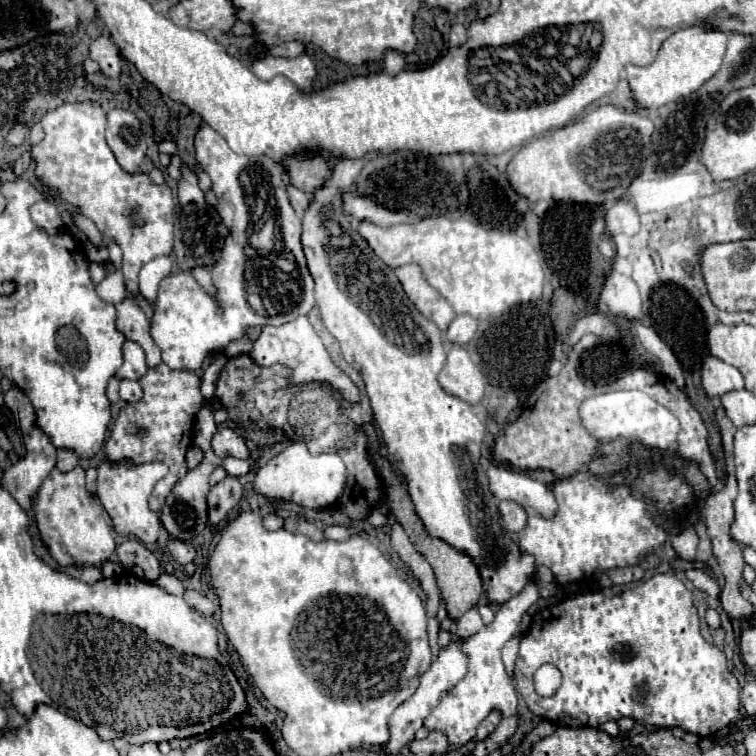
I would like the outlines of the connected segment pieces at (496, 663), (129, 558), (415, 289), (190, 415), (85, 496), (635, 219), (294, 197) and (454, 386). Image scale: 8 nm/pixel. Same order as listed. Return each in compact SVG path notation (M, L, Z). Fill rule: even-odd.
M529 582L521 594L513 596L509 602L501 604L495 620L489 626L483 626L475 636L467 638L461 644L461 650L469 656L469 672L465 678L433 708L433 712L425 718L425 728L427 730L437 730L443 732L449 740L451 746L463 746L475 738L477 726L481 720L487 718L491 710L499 710L503 716L515 716L517 714L517 704L519 696L513 686L513 678L505 672L503 660L501 660L501 648L505 642L517 632L523 614L531 604L539 600L539 590L535 582Z
M125 540L121 546L117 546L117 556L123 568L141 566L145 570L145 578L151 582L157 580L161 574L157 558L139 540Z
M407 264L395 268L399 282L403 284L405 294L415 304L415 308L427 318L433 320L441 330L445 330L451 320L457 316L451 304L425 280L419 264Z
M161 362L159 366L149 368L147 374L139 380L139 384L143 388L143 398L121 408L119 416L113 422L105 452L111 462L127 458L135 464L153 460L161 460L167 464L169 474L157 482L149 498L151 510L161 512L161 508L165 506L165 498L173 490L173 484L177 484L177 480L183 480L187 472L185 452L191 446L191 426L195 422L197 412L203 408L203 396L199 390L201 378L193 372L169 370L167 364Z
M81 466L69 472L53 468L35 496L33 510L37 526L43 532L43 542L59 566L99 566L115 552L109 516L101 502L87 492L85 470Z
M621 200L617 204L613 204L607 210L607 226L611 232L625 232L625 234L635 234L639 230L639 214L633 208L633 204ZM617 226L623 228L617 228Z
M287 186L287 192L289 192L289 200L291 200L297 216L303 218L305 216L305 208L309 208L309 204L313 202L311 196L305 194L305 192L301 192L301 190L297 190L297 188L293 188L293 186Z
M453 346L449 350L447 364L439 374L439 384L445 392L465 400L467 404L477 404L485 390L485 378L463 346Z

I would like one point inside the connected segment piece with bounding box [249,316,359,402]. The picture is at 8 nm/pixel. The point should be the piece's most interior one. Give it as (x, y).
(295, 344)

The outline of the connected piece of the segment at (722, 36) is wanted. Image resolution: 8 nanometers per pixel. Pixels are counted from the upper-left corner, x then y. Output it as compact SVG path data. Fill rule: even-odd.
M701 24L683 28L671 34L659 48L657 60L649 66L627 66L627 80L637 98L639 106L659 108L663 104L675 102L697 88L701 88L721 66L727 50L727 34L719 28L705 28Z

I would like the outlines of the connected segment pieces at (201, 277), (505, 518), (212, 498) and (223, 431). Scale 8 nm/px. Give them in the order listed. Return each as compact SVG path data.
M193 268L191 274L197 278L197 282L199 282L207 292L213 292L213 284L211 284L211 270L209 270L209 268Z
M503 500L503 502L499 502L497 510L499 510L499 516L501 516L501 526L507 532L519 532L527 522L527 512L523 510L523 506L519 506L515 502Z
M227 476L225 480L221 480L219 484L215 484L211 488L211 492L207 496L209 524L211 524L211 528L217 528L217 524L221 520L225 520L225 516L229 514L229 510L233 510L239 504L241 490L243 490L243 486L233 476Z
M219 428L211 442L217 456L233 456L233 458L249 458L249 450L243 438L231 428Z

